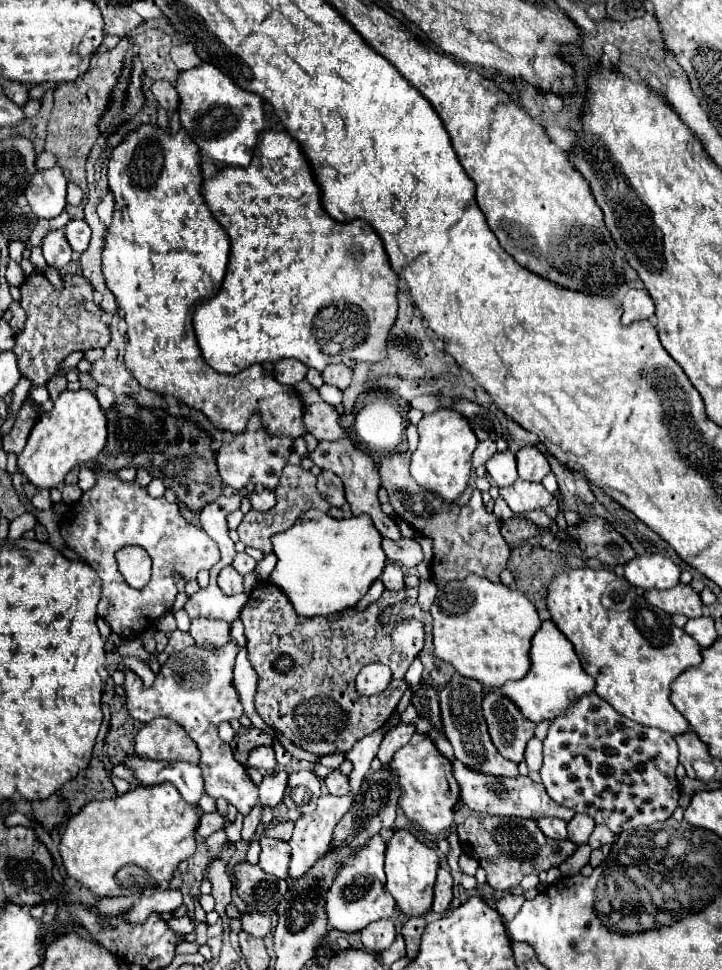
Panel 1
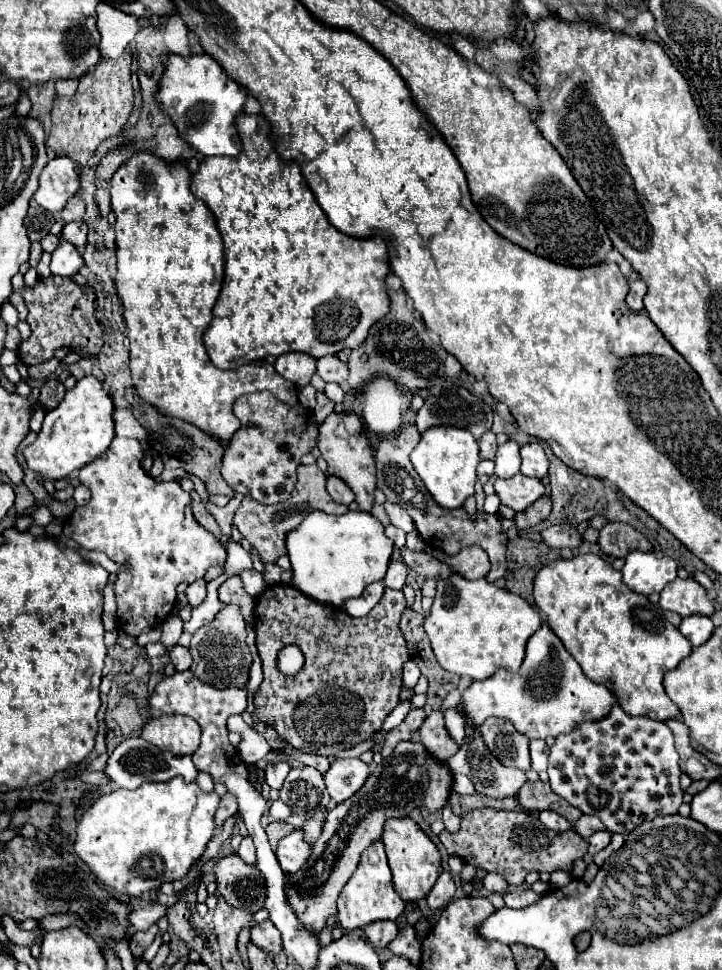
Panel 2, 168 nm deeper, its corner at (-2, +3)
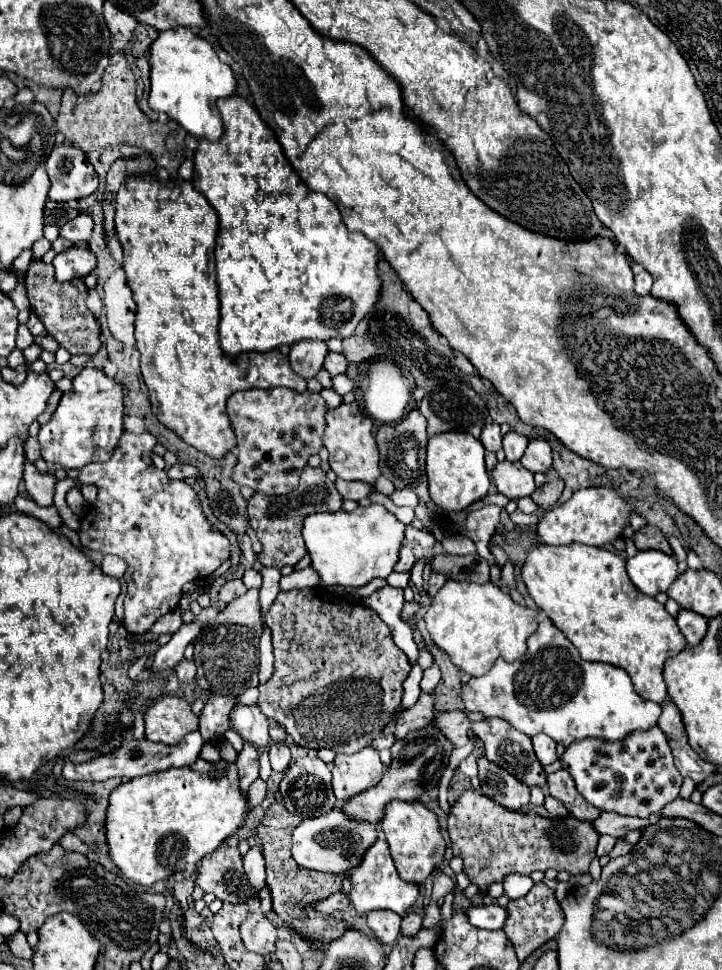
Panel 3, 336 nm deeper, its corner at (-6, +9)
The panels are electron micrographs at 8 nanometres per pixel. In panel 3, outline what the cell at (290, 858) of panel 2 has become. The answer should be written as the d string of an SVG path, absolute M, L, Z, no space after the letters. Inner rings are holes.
M330 810L318 818L306 818L300 826L294 828L292 834L292 858L306 870L332 872L332 874L348 874L350 868L356 868L366 854L366 848L378 840L376 824L358 824L358 820L350 820L344 812Z

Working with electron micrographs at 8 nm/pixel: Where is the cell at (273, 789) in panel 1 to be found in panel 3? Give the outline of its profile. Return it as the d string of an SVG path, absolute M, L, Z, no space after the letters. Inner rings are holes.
M274 742L270 746L270 762L272 762L272 770L284 772L288 768L288 764L290 764L290 748L286 744Z

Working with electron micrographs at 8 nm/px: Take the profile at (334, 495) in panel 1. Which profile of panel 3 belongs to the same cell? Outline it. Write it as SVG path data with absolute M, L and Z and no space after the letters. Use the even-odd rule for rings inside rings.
M336 480L336 488L342 494L342 498L350 498L354 502L360 502L366 498L370 492L374 492L372 484L362 484L362 482L346 482L346 480Z

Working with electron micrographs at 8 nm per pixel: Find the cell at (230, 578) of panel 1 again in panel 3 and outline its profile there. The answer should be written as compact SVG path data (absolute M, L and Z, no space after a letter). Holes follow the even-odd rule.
M228 580L222 588L220 588L220 594L218 594L218 600L222 604L230 604L232 600L236 600L238 596L242 596L248 588L244 586L242 580Z

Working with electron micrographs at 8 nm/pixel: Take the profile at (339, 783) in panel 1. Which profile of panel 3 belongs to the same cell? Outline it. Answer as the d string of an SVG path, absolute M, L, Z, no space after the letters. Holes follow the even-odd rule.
M370 746L350 756L336 756L336 760L330 764L330 770L336 798L348 800L378 784L384 774L384 764L378 750Z

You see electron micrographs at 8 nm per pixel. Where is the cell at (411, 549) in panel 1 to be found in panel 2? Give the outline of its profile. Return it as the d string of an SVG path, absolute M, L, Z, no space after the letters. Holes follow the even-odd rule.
M400 548L400 556L402 562L412 568L416 574L424 576L424 578L446 578L450 576L450 566L446 566L444 562L436 560L434 556L430 556L424 550L410 550L410 548Z

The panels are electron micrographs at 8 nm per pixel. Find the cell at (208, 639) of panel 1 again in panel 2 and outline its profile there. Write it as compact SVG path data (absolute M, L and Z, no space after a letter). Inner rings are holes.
M224 606L210 624L196 630L192 634L190 652L194 658L192 670L200 680L220 688L226 688L226 686L244 688L248 682L248 670L252 664L252 658L246 646L246 622L238 606Z

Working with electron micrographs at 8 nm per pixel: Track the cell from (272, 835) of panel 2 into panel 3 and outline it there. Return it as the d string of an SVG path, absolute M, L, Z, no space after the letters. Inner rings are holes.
M272 802L270 808L266 810L266 816L262 818L262 822L256 828L258 838L262 840L262 854L266 858L266 874L268 874L268 888L272 892L272 904L274 904L274 912L288 922L290 926L294 926L304 938L312 940L312 948L326 948L332 940L336 940L340 934L344 934L348 930L346 922L338 922L334 920L330 914L322 914L318 910L314 910L310 904L324 900L328 896L332 896L334 892L338 892L342 888L342 874L322 874L322 872L312 872L312 870L304 870L300 868L292 854L292 830L302 822L300 816L290 814L280 802Z

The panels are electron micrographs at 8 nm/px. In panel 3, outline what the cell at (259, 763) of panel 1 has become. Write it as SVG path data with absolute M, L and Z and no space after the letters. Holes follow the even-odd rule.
M234 706L230 712L230 722L246 742L254 744L256 748L268 746L268 718L258 706Z

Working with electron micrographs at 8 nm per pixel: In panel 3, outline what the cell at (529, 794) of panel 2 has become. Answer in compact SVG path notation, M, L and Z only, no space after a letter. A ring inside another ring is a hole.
M558 770L554 774L548 774L548 790L550 796L558 798L570 814L574 814L578 820L596 820L600 816L600 810L592 804L586 804L582 794L574 788L574 780L566 770Z

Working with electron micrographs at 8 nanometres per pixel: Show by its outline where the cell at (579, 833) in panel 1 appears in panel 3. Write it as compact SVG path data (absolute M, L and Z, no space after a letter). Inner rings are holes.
M602 812L592 824L594 824L594 828L596 828L600 834L610 834L610 836L614 836L614 838L624 838L630 830L650 826L650 820L648 820L648 818L632 818L632 816Z

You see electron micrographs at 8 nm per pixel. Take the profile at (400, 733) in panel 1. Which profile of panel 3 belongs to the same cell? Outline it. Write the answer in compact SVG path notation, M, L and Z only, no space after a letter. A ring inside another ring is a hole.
M422 692L418 702L398 716L394 736L396 736L396 740L402 740L408 732L420 730L420 728L428 726L432 720L434 720L434 696Z

